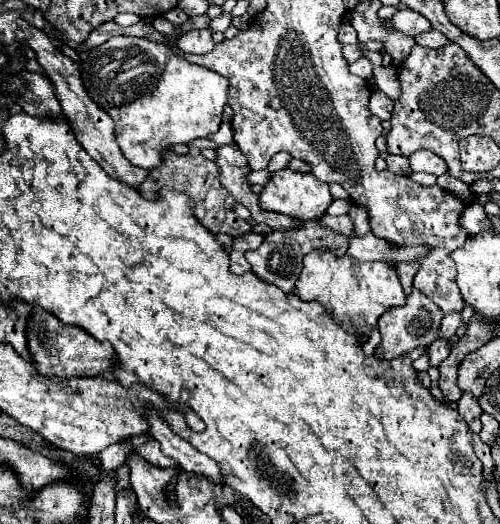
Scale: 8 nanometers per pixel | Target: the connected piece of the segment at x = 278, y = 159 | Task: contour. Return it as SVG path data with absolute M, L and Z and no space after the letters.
M281 151L275 154L268 164L268 170L273 173L277 170L287 167L288 163L292 159L291 155L287 152Z

